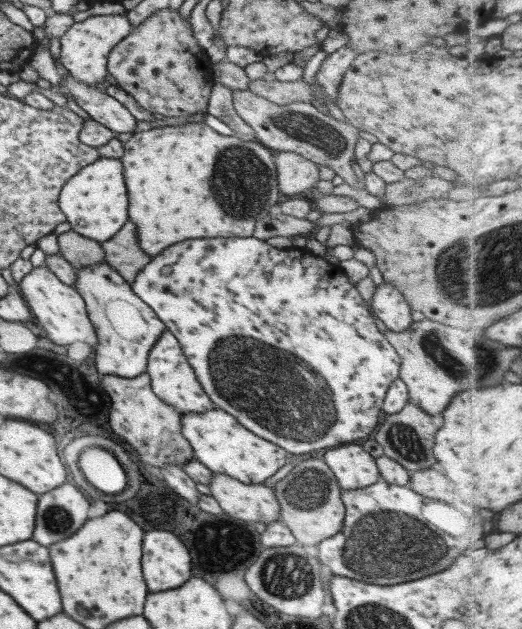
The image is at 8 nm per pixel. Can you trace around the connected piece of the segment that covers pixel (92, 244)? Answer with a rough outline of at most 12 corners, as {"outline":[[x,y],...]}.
{"outline":[[73,230],[56,236],[75,271],[105,262],[99,242]]}

